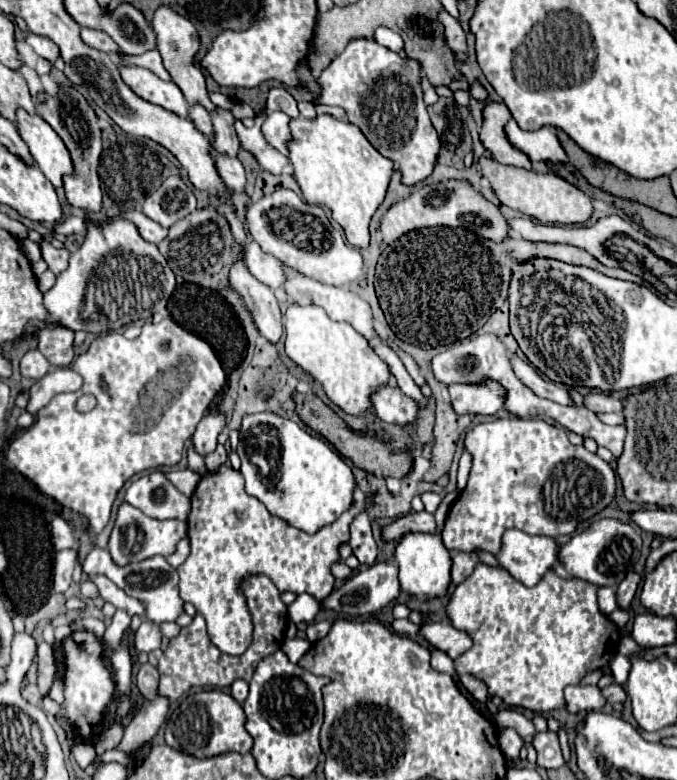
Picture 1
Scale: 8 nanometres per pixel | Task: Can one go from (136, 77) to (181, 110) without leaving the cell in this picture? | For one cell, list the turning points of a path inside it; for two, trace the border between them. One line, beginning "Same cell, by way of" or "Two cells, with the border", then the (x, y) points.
Same cell, by way of (169, 91)

